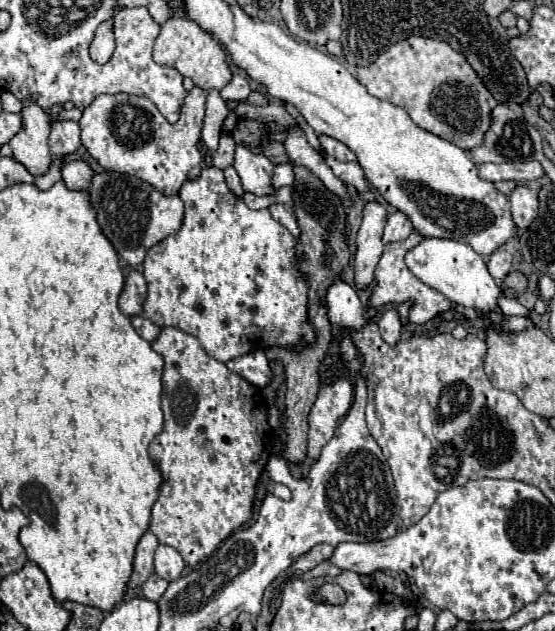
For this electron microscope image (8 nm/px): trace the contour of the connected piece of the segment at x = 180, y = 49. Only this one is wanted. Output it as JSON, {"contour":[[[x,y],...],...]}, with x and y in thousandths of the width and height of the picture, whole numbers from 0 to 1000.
{"contour":[[[308,25],[290,41],[276,76],[276,95],[290,105],[308,105],[323,111],[330,120],[341,120],[351,130],[351,136],[366,143],[398,143],[416,127],[416,111],[402,73],[391,63],[384,63],[373,51],[366,51],[351,35],[323,25]]]}

